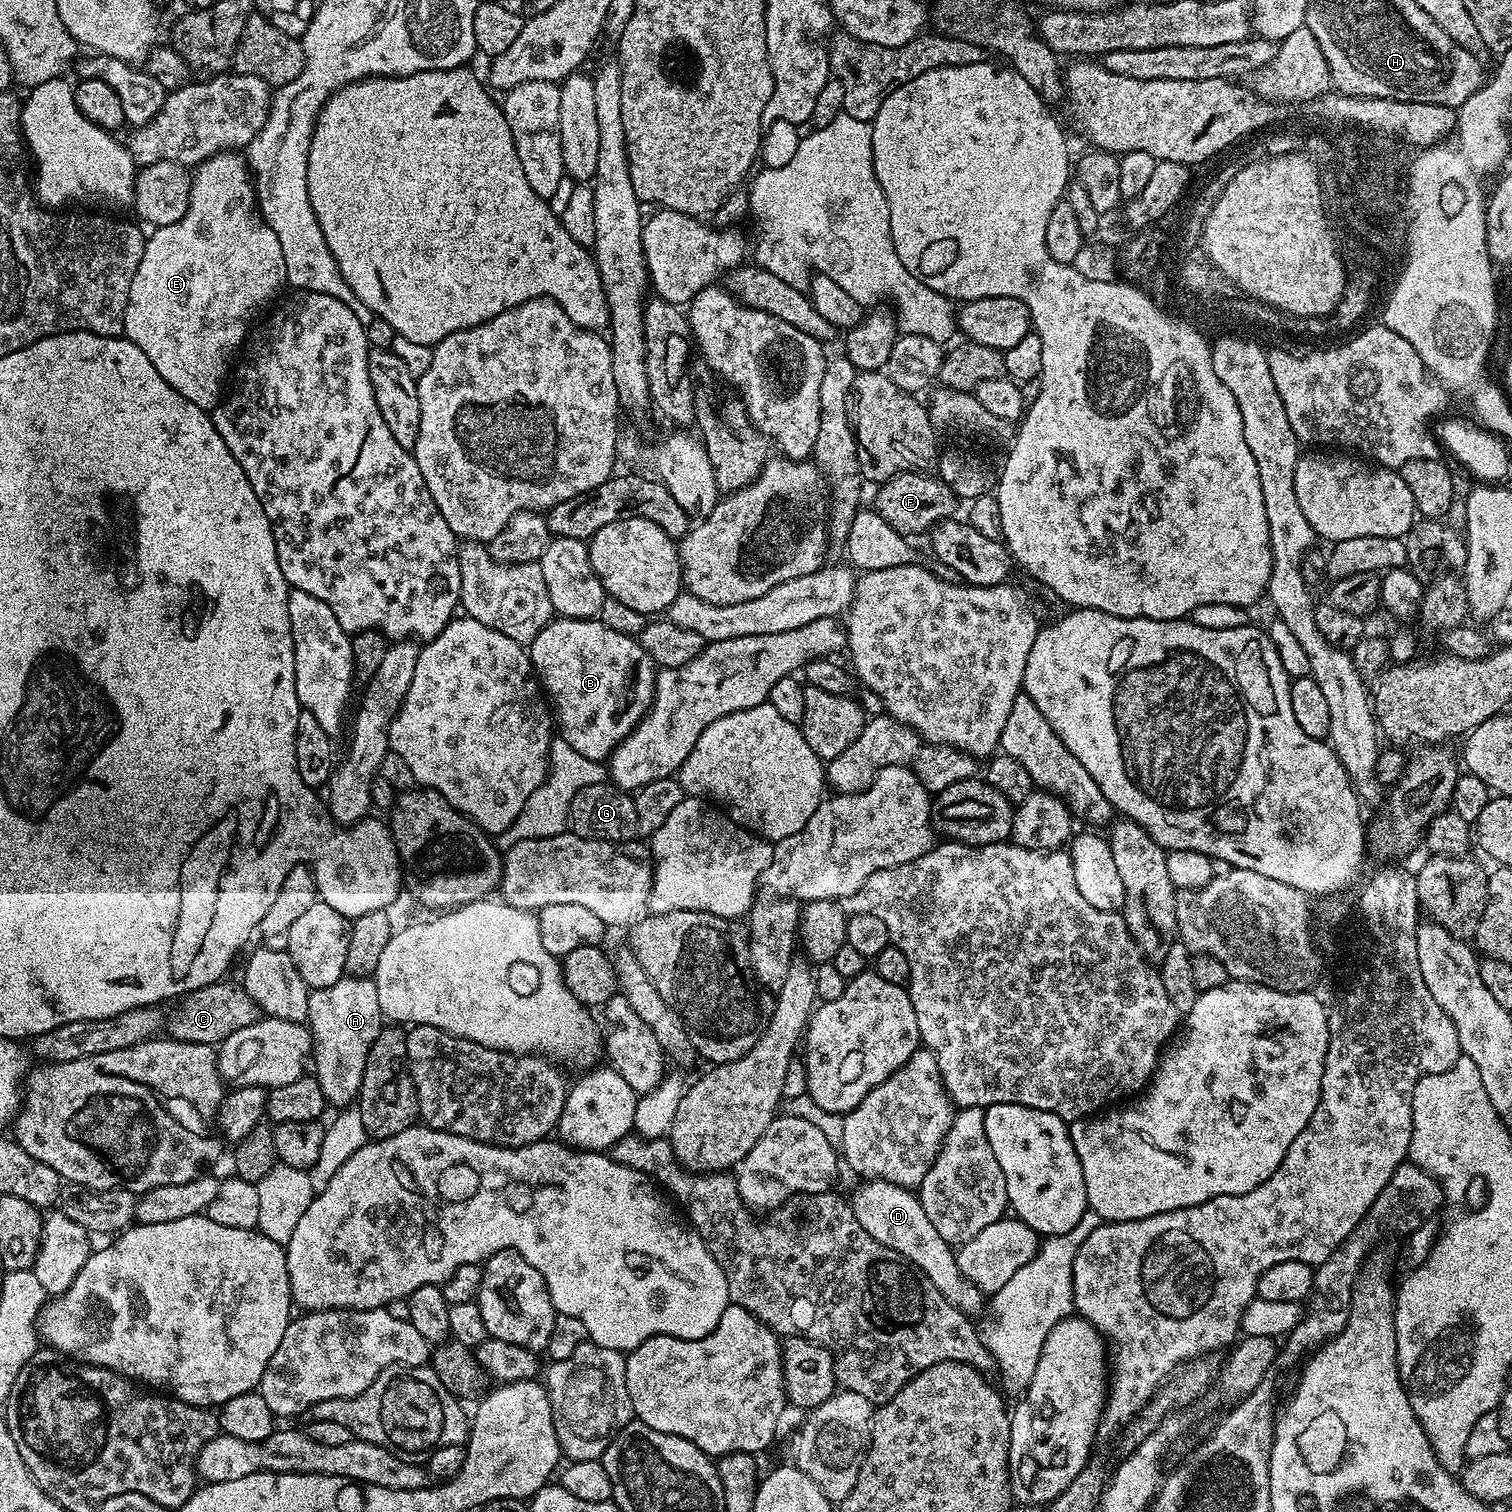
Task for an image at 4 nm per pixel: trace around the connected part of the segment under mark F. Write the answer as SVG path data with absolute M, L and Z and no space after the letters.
M899 472L889 480L883 481L876 492L876 512L885 520L893 533L901 532L912 536L915 532L927 533L936 527L941 520L955 517L958 497L951 486L939 475L926 472Z

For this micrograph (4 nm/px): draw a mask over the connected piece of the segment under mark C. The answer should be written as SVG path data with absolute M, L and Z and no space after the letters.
M229 982L207 984L198 990L189 992L175 1005L176 1009L166 1016L166 1032L169 1037L187 1044L211 1044L219 1046L234 1030L250 1026L258 1019L256 1003L245 994L243 987L236 988Z

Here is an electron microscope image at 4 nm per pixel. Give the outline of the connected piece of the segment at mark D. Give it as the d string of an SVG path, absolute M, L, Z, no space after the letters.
M870 1180L861 1185L850 1203L858 1222L862 1222L862 1227L866 1229L866 1234L874 1234L882 1246L898 1250L898 1254L911 1260L914 1267L922 1269L926 1278L930 1278L930 1282L942 1290L946 1302L950 1302L950 1306L959 1312L973 1314L983 1308L985 1311L986 1296L959 1269L953 1245L938 1234L923 1210L919 1195L911 1188L903 1188L885 1180Z

